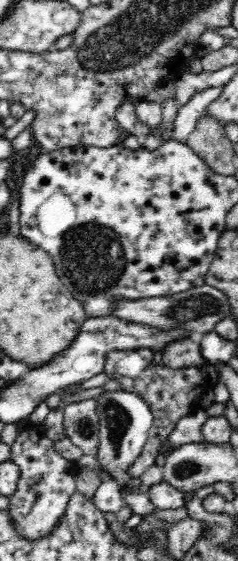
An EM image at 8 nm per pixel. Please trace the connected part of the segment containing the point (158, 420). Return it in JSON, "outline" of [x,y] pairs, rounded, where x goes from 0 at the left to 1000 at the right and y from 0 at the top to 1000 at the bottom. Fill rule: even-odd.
{"outline":[[[471,627],[441,635],[441,658],[433,663],[454,670],[454,677],[487,676],[508,683],[508,695],[584,702],[626,720],[626,727],[643,734],[643,761],[630,765],[626,786],[601,795],[597,809],[538,832],[534,843],[550,852],[592,850],[609,840],[655,827],[655,815],[685,800],[689,790],[702,786],[706,775],[727,768],[735,756],[773,740],[811,733],[811,725],[828,725],[828,711],[853,697],[861,697],[861,676],[845,654],[773,654],[727,658],[718,654],[676,654],[676,665],[693,665],[702,672],[702,686],[685,686],[685,676],[668,679],[668,686],[643,686],[634,679],[592,679],[584,668],[576,672],[517,672],[517,667],[483,663],[483,640],[500,640],[500,627]]]}

